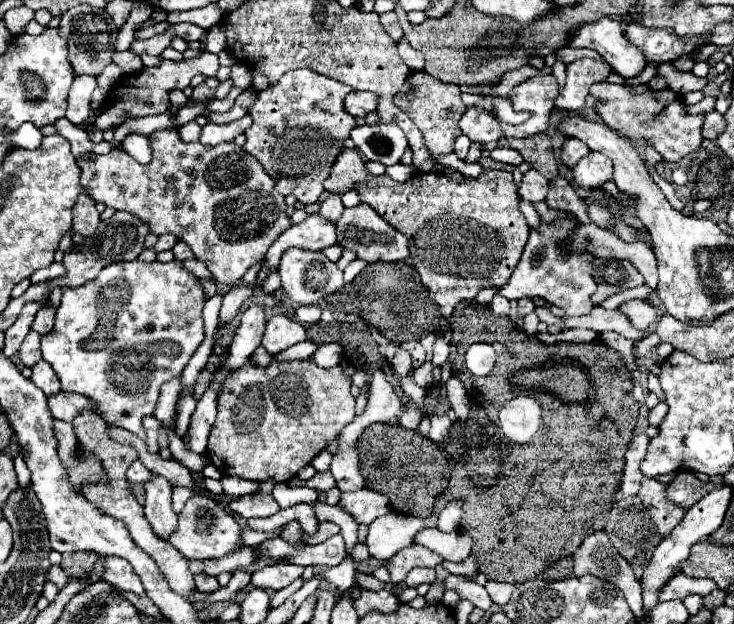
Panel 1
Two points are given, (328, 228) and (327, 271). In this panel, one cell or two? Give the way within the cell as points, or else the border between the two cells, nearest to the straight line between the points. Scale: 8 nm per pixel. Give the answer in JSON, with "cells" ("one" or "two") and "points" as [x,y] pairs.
{"cells":"two","points":[[277,271],[282,254],[286,252],[287,249],[301,248],[304,250],[322,251]]}

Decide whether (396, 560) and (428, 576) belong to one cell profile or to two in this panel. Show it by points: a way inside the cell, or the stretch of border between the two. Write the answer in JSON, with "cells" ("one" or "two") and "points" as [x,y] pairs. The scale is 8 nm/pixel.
{"cells":"two","points":[[405,583],[407,575],[414,568],[422,567],[435,569]]}

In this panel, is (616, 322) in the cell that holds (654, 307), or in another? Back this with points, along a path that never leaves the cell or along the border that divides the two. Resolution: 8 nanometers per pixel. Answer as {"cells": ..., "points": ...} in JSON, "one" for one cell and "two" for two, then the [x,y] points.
{"cells":"two","points":[[618,309],[621,312],[621,315],[624,315],[627,318],[627,321],[631,324],[631,327],[635,328],[635,331],[650,332]]}

